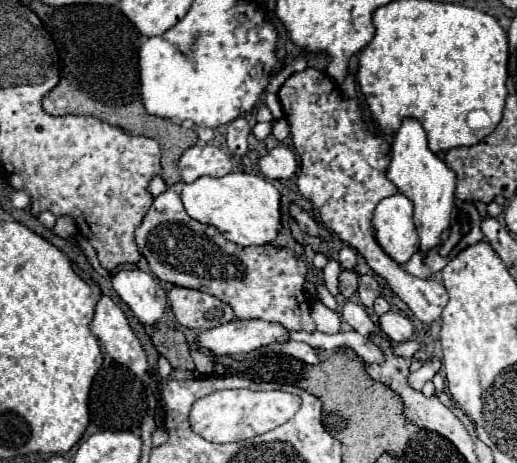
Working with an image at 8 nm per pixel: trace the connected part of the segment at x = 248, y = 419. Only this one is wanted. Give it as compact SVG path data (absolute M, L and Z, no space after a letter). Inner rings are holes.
M228 389L216 391L194 402L190 412L190 426L196 434L210 442L226 444L254 438L258 434L270 432L290 420L296 414L296 398L283 391L252 391L250 389ZM250 406L250 408L248 408Z

